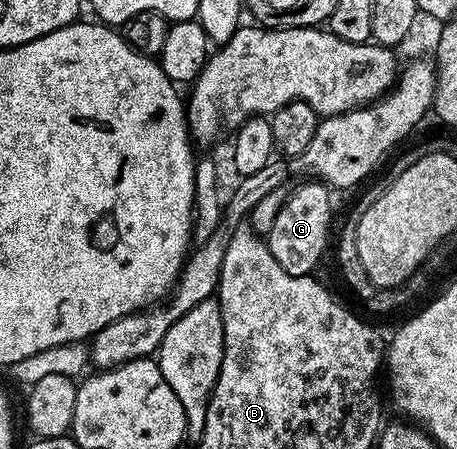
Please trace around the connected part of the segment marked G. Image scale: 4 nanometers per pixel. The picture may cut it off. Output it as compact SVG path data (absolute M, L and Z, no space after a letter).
M311 182L301 188L289 191L284 204L274 218L274 226L266 234L270 254L282 270L295 276L306 276L315 273L324 251L328 248L328 231L332 228L332 196L329 185L324 182Z

